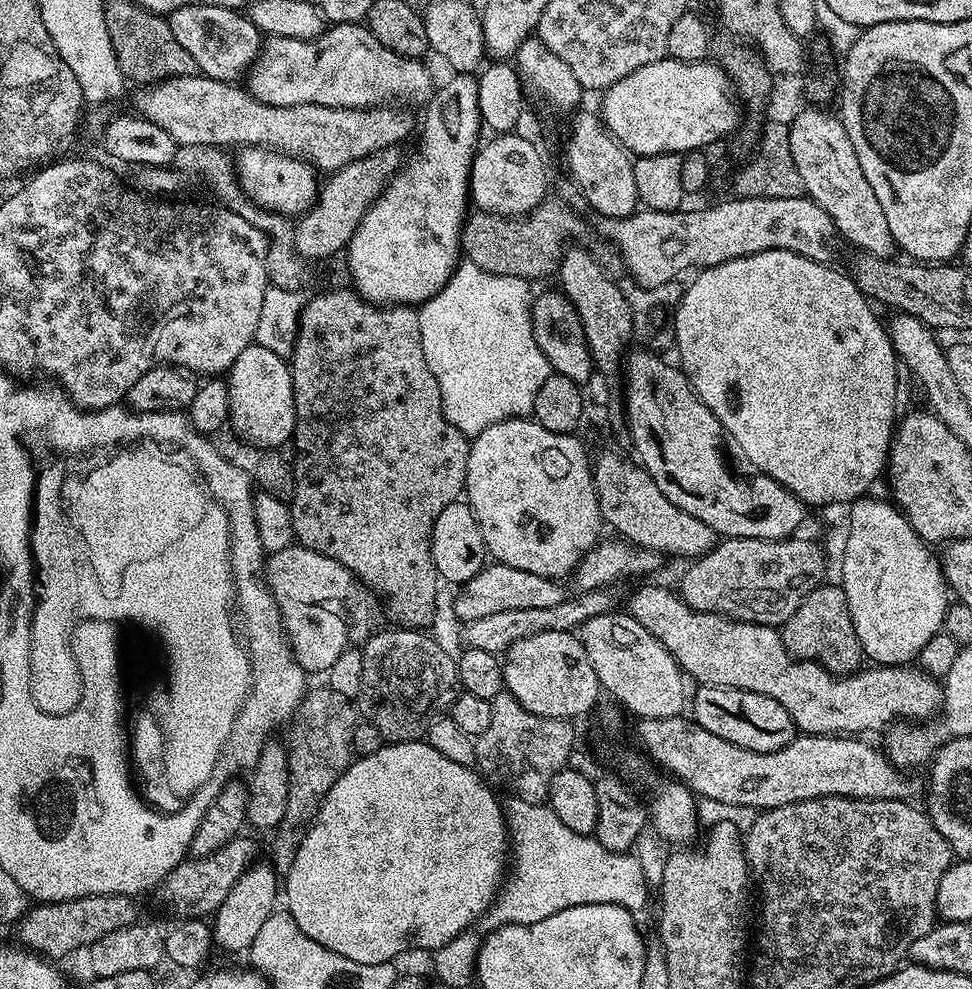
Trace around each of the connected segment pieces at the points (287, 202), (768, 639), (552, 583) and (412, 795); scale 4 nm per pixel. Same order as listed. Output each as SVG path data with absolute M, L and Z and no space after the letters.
M244 146L237 152L240 153L235 153L234 163L236 177L240 179L240 189L259 208L296 218L312 207L318 191L318 172L308 161L259 146Z
M648 584L640 588L628 600L627 611L666 650L675 658L677 664L689 677L692 676L700 686L714 688L741 688L758 694L766 694L766 698L774 698L782 702L786 714L801 733L813 736L829 734L868 734L887 729L897 722L924 722L935 717L941 711L944 702L944 689L941 681L925 672L919 666L893 664L891 666L864 666L859 672L844 675L826 671L823 666L813 660L797 660L786 650L779 631L767 624L747 624L741 620L729 620L727 616L719 616L713 612L699 612L690 607L675 591L663 588L660 584Z
M495 562L485 563L484 568L474 578L459 585L452 612L460 619L461 625L485 618L502 611L549 609L570 596L570 590L560 580L542 578L542 574L530 574L530 570L517 570L515 566L506 566Z
M427 739L403 740L397 744L388 742L384 747L374 750L374 754L353 759L348 769L338 778L316 812L294 854L294 864L282 880L282 892L288 895L286 911L293 916L294 922L306 938L342 954L354 962L363 964L387 964L395 961L408 947L435 950L446 946L461 932L471 929L472 923L479 921L492 906L496 893L506 872L506 857L510 852L510 837L506 823L506 812L492 793L493 785L475 767L467 768L458 762L450 762L443 754L438 754Z

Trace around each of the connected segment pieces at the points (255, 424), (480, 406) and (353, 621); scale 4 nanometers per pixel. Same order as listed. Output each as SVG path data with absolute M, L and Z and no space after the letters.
M254 342L246 350L242 350L242 354L238 354L238 358L234 358L231 368L228 369L226 373L226 383L228 386L228 424L230 428L233 428L242 439L248 444L253 444L256 450L263 449L283 449L283 444L293 439L294 433L296 431L296 407L294 406L294 386L292 385L292 369L290 367L289 361L284 360L275 352L272 348L263 348L260 342Z
M475 262L464 263L457 263L448 284L419 305L418 326L426 366L430 366L430 374L438 378L444 417L462 430L464 436L475 438L492 424L531 417L534 394L538 394L542 382L546 382L553 371L532 333L529 281L517 276L492 274L479 268Z
M291 546L267 557L263 577L283 620L283 631L296 662L308 674L327 673L330 666L353 642L367 637L367 602L370 592L356 575L326 554Z

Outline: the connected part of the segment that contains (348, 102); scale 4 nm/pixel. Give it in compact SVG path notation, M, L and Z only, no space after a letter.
M360 22L332 24L312 40L267 37L246 72L246 91L270 106L317 104L331 108L427 105L434 93L425 61L386 50Z

